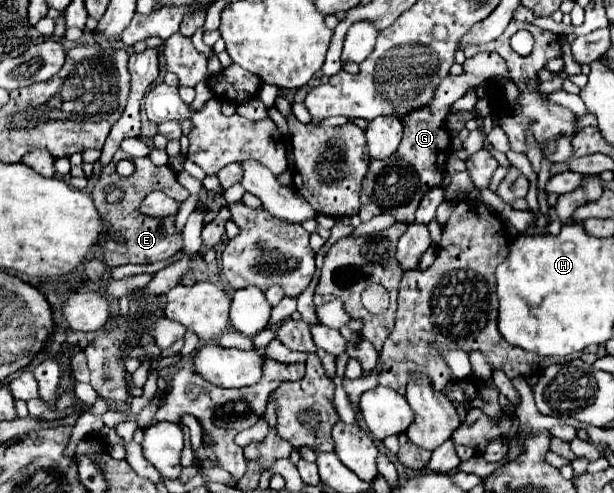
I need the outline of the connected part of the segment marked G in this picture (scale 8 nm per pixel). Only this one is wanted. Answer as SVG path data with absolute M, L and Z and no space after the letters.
M478 53L470 59L466 59L464 65L464 75L454 77L448 75L434 91L434 101L428 107L422 107L418 111L410 111L402 119L404 125L404 135L400 141L400 147L394 155L390 155L384 161L372 161L366 173L366 179L362 181L362 191L360 191L360 219L368 221L374 215L380 213L392 213L398 221L402 223L412 223L414 213L418 209L418 203L422 195L430 189L442 183L444 177L444 165L450 155L450 135L446 131L444 119L448 115L450 105L460 99L468 87L478 87L480 83L488 81L492 75L504 75L506 77L506 61L500 55L494 53Z

